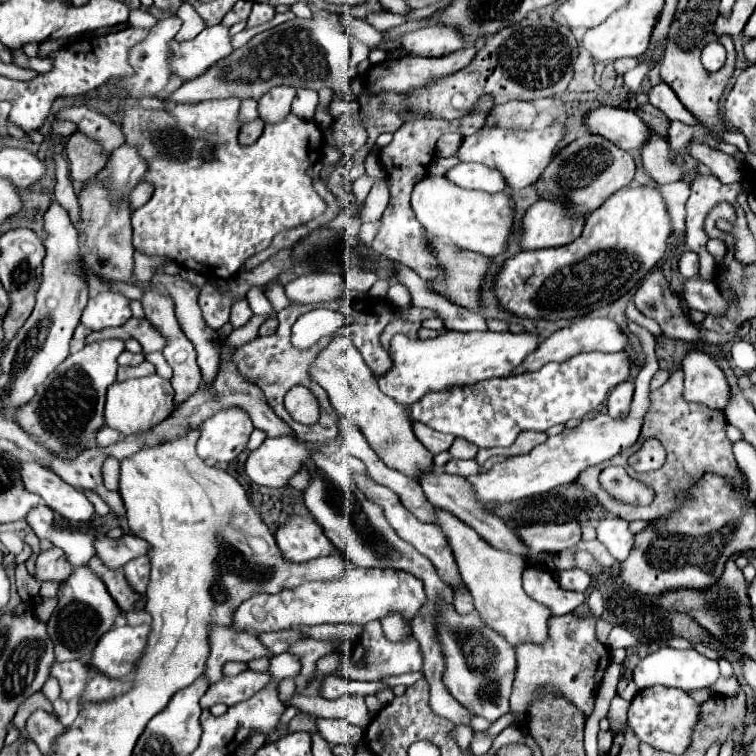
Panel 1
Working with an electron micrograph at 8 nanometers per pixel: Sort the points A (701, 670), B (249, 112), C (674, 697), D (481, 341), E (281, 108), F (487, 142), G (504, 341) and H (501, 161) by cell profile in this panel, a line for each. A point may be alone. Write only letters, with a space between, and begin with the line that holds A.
A
B
C
D G
E
F H

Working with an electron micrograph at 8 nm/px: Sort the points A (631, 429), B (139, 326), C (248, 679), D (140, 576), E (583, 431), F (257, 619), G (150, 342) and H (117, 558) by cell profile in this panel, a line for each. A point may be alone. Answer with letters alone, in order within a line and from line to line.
A E
B G
C
D
F
H

